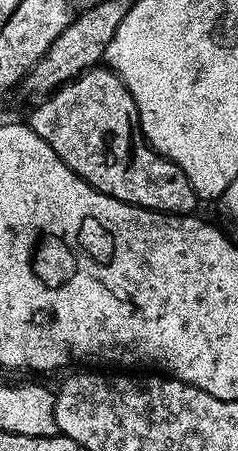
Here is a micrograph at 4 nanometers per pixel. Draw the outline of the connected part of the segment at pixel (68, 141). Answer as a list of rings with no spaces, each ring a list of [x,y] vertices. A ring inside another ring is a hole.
[[[93,68],[37,102],[40,103],[33,108],[32,115],[26,118],[26,125],[38,132],[38,136],[42,136],[42,140],[54,148],[62,164],[69,166],[83,182],[114,200],[147,210],[158,210],[161,214],[188,216],[195,211],[192,209],[198,203],[198,195],[190,180],[186,180],[186,172],[182,172],[178,164],[164,158],[148,144],[140,130],[134,96],[130,96],[126,84],[115,72],[107,68]]]

